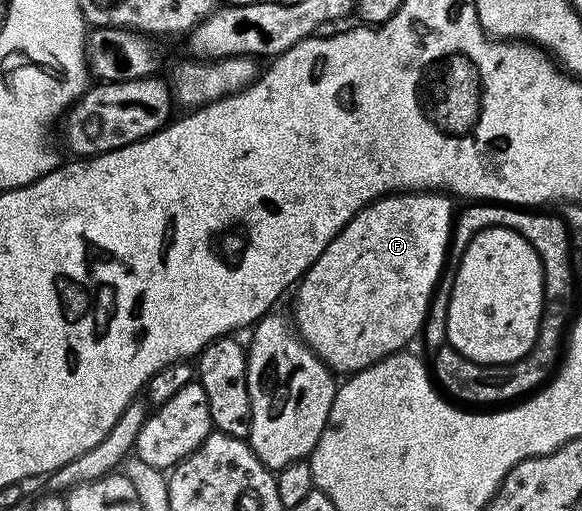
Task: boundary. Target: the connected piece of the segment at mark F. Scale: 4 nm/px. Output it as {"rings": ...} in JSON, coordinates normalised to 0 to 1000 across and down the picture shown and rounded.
{"rings":[[[751,372],[656,384],[653,391],[641,393],[617,419],[610,419],[610,427],[603,427],[603,434],[595,446],[570,470],[562,481],[562,489],[555,489],[555,497],[548,497],[545,511],[517,542],[507,564],[510,581],[503,587],[502,632],[507,636],[510,656],[524,667],[524,675],[574,730],[605,732],[620,728],[631,716],[674,697],[677,689],[701,683],[704,679],[703,671],[715,658],[718,663],[720,652],[730,638],[730,616],[737,611],[737,591],[744,583],[744,568],[751,562],[751,548],[758,540],[759,524],[765,523],[765,495],[771,489],[771,466],[782,429],[782,405],[778,407],[777,397],[780,399],[780,393],[770,382]]]}

